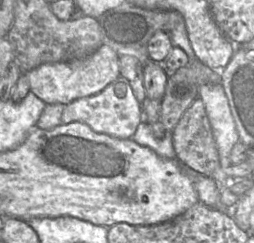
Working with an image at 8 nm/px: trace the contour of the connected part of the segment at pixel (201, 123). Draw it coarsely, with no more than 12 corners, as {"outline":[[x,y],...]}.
{"outline":[[197,97],[172,131],[176,160],[212,177],[219,154]]}

